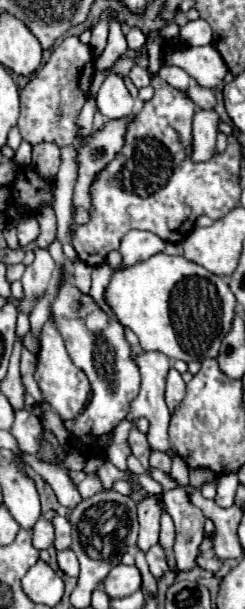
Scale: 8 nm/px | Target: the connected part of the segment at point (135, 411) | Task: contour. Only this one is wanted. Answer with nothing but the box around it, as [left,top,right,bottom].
[126,352,170,452]

